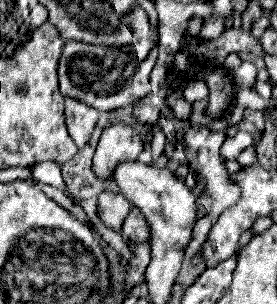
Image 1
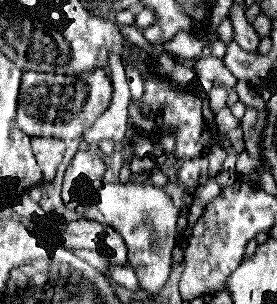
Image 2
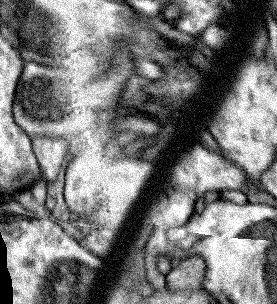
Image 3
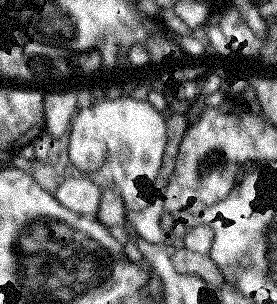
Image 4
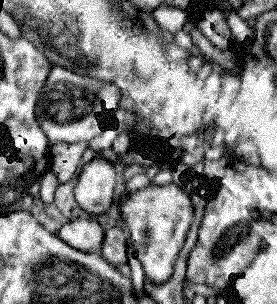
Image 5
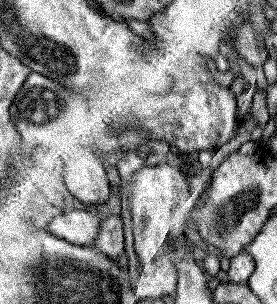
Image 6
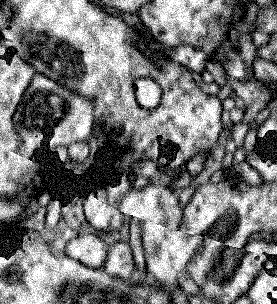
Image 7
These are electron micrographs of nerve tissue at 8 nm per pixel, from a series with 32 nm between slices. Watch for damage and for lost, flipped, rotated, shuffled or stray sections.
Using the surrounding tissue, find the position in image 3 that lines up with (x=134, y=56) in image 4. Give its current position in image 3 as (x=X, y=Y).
(x=148, y=70)

